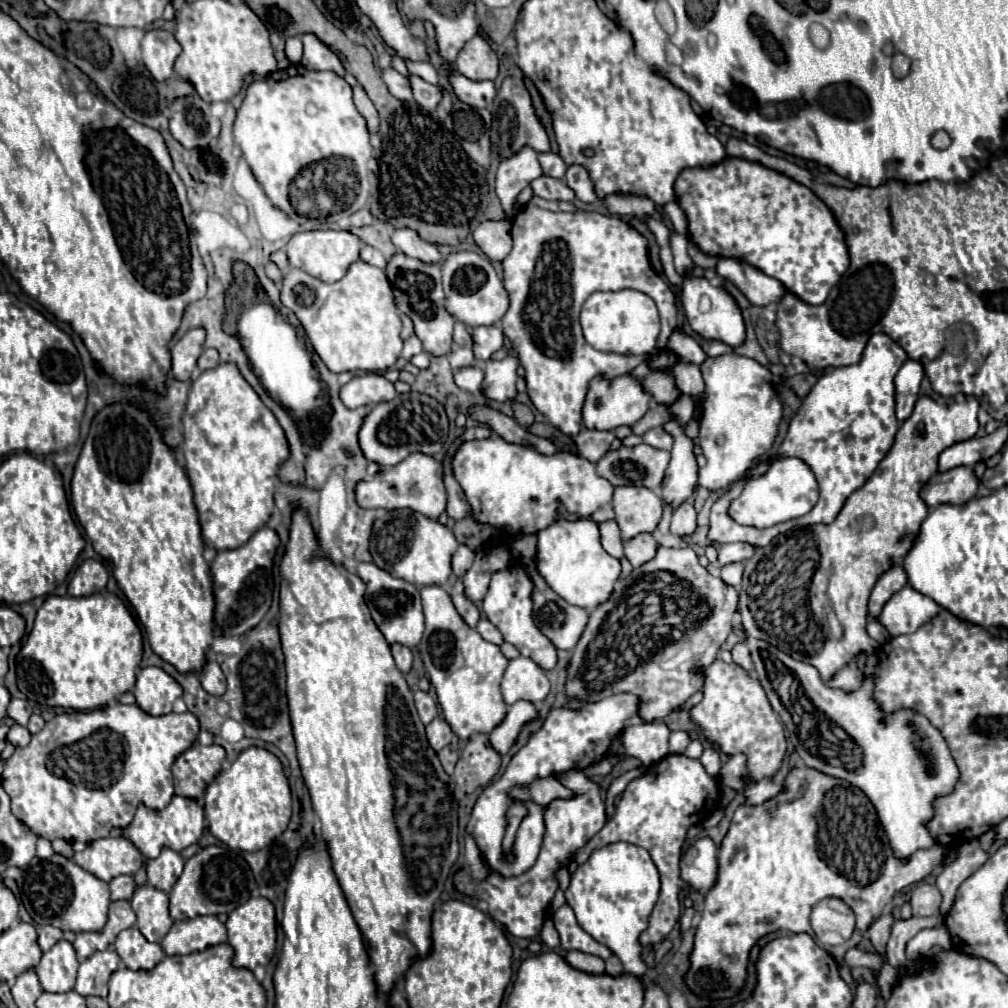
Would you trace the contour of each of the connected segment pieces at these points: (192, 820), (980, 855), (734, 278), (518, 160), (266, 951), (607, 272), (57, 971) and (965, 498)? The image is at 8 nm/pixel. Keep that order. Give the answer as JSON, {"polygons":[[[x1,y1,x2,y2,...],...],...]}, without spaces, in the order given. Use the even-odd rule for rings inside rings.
{"polygons":[[[174,795,174,799,160,811,150,809,146,805,138,805,138,811,134,815,134,821,130,827,124,829,124,837,128,837,142,855,148,859,154,859,160,855,162,847,170,847,174,851,182,851,192,843,198,843,204,831,204,809,194,801,186,797]],[[972,839,964,845,960,845,958,857,954,861,950,861,942,873,936,877,936,887,942,893,942,905,940,905,940,913,946,915,950,911,950,907,954,905,954,897,958,887,972,875,976,873,988,859,988,853,980,847,978,839]],[[718,259,716,275,736,285,744,293,744,297,756,307,778,303,786,295,782,283,770,279,768,275,762,275,762,271,758,271,756,267,746,267,746,263,738,263,738,259]],[[524,147,514,155,514,159,504,159,496,171,496,195,504,210,504,219,508,220,514,209,518,195,542,175,538,153]],[[264,897,248,899,242,907,236,907,226,921,228,929,228,943,234,947,234,967,254,969,256,965,268,965,274,949,276,949,276,917,274,917,274,905]],[[528,203,512,219,512,239,514,247,510,255,502,261,504,265,504,287,510,295,510,307,502,317,502,333,510,339,514,353,526,369,528,395,534,407,548,417,548,423,560,429,562,433,576,435,582,425,582,405,590,381,596,375,614,379,618,375,630,373,640,363,648,361,647,355,633,356,618,353,602,352,592,349,580,331,580,309,586,297,594,291,618,291,618,289,636,289,650,295,660,311,662,331,656,343,656,349,666,349,670,335,676,329,676,295,672,287,656,275,648,261,648,241,616,217,604,215,570,215,570,213,552,213,546,209]],[[60,939,50,951,42,955,36,973,44,991,50,993,72,991,78,973,78,959,72,943]],[[956,467,954,471,936,473,920,491,924,503,934,509,942,503,962,505,974,499,978,489,978,479,970,467]]]}

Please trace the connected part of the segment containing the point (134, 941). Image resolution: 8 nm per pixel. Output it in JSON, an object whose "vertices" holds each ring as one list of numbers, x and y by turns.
{"vertices":[[130,927,130,929,122,931,116,937,114,949,120,955,120,959,124,961,124,965,128,969,132,969,132,971,154,969,166,957,164,951,162,951,162,947,158,943,150,943,138,931,138,927]]}

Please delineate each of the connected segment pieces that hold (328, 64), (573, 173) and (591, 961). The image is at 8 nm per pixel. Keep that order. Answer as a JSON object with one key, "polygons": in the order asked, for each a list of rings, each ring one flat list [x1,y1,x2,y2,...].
{"polygons":[[[302,35,304,41,304,57,302,57,302,65,310,71,334,71,336,75,344,77,346,69,342,67,340,59,318,39,314,39,314,35]],[[572,165,568,167,566,175,564,175,566,185,576,193,576,197,584,203,594,203,596,201,596,193,594,193,594,185,590,183,590,177,586,173,584,167,580,165]],[[568,951,564,959,574,969,580,969,580,967,602,967,602,959,600,957,590,955,590,953,582,953,582,951]]]}

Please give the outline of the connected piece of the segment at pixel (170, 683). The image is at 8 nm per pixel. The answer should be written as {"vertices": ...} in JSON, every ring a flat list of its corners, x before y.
{"vertices":[[146,667,138,671,134,697,142,711,150,715,166,715,172,711,174,699,182,697,182,687,160,667]]}

